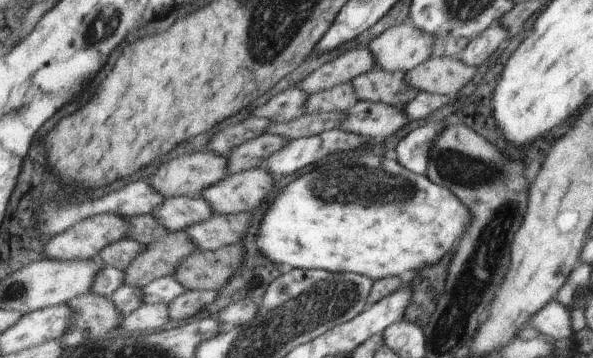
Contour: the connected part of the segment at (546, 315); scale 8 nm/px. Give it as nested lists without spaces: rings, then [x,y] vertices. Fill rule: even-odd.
[[[551,299],[541,310],[538,310],[528,323],[544,336],[558,338],[574,338],[575,332],[571,328],[570,312],[555,299]]]

